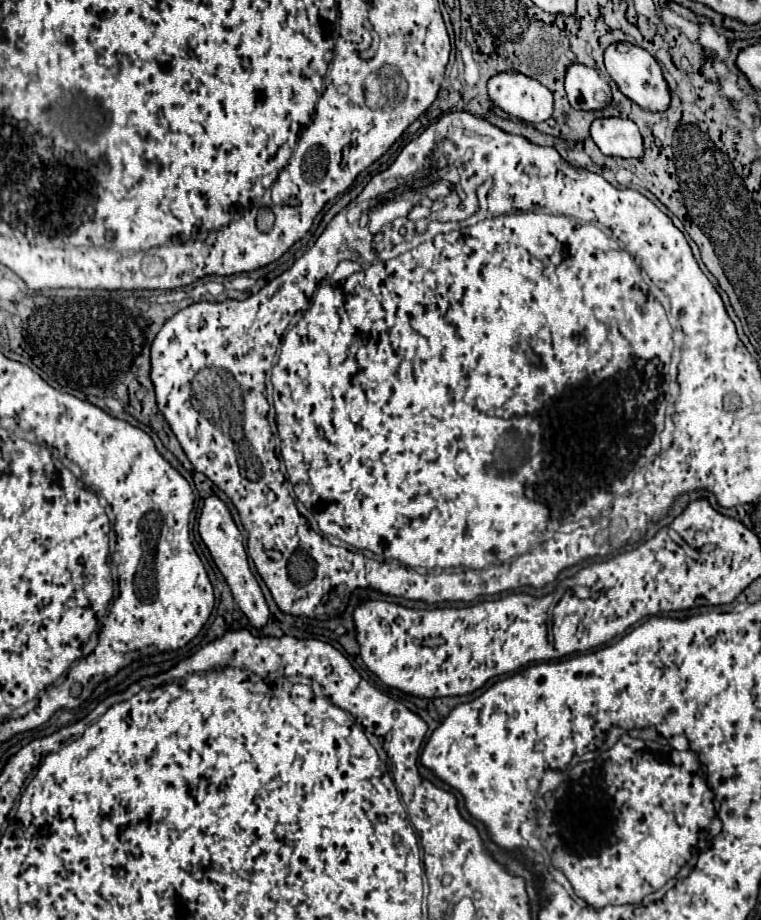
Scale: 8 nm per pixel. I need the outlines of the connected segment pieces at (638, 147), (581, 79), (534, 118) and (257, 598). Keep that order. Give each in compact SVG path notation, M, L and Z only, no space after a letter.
M603 117L591 123L591 137L605 155L641 157L643 139L633 121L621 117Z
M581 63L569 65L565 73L565 91L567 99L575 109L591 111L601 109L609 101L609 83L597 73L595 67L587 67Z
M495 73L487 83L487 93L497 107L525 123L541 123L551 117L551 91L527 75Z
M211 495L211 497L205 499L205 505L203 505L201 517L199 517L199 533L201 533L203 543L211 551L211 555L215 559L215 565L219 567L225 581L229 583L239 609L245 613L245 617L249 619L249 623L253 627L261 629L269 619L269 607L265 603L265 597L261 593L261 587L257 583L257 579L253 577L253 573L249 569L247 553L245 553L245 547L243 547L243 537L241 537L235 521L233 521L227 505L217 495Z

